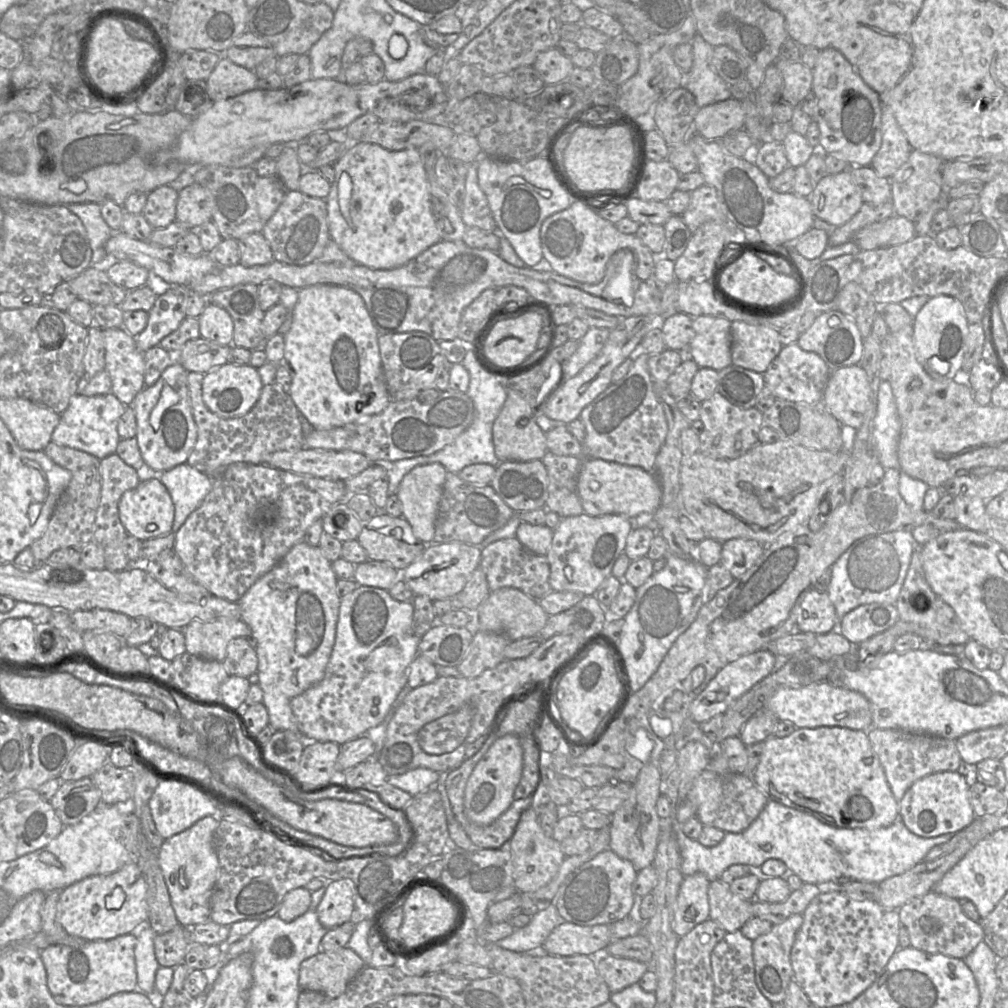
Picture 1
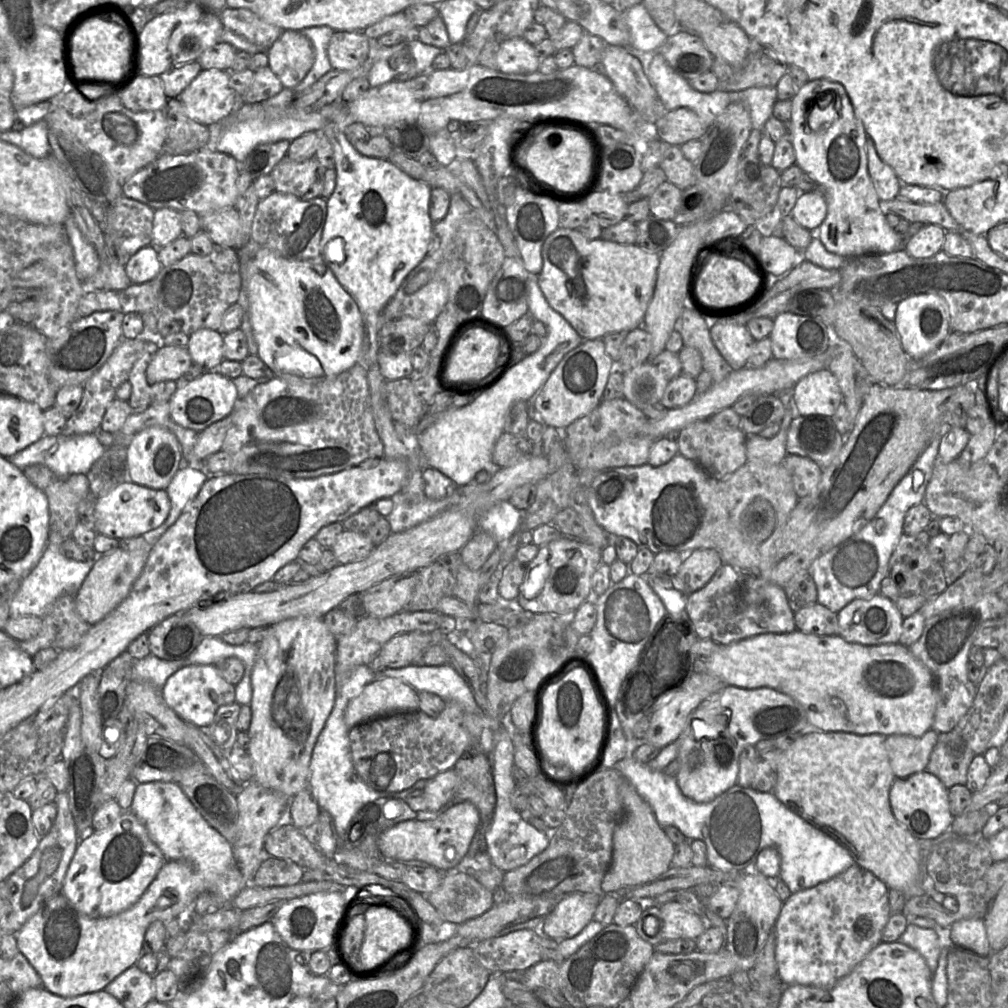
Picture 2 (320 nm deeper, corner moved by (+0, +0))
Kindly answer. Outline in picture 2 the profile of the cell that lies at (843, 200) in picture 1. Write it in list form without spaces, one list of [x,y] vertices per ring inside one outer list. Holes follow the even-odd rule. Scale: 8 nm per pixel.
[[[821,190],[800,192],[791,215],[802,227],[816,233],[827,215],[827,202]]]

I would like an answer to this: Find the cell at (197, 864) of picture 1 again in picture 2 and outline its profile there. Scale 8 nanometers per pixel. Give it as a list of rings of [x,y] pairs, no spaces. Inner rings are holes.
[[[165,861],[155,879],[140,899],[129,909],[109,917],[90,917],[80,912],[63,893],[47,899],[37,913],[31,916],[15,934],[20,952],[27,958],[42,980],[45,989],[63,997],[77,997],[97,992],[111,983],[129,967],[136,964],[143,954],[143,942],[149,925],[160,920],[163,923],[173,918],[194,912],[194,902],[199,895],[199,878],[185,861]]]

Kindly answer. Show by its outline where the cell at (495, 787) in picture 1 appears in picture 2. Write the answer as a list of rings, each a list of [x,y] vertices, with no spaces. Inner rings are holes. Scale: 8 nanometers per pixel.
[[[463,801],[448,809],[441,809],[439,811],[441,813],[435,819],[402,821],[378,834],[377,848],[380,855],[389,861],[424,861],[442,872],[455,872],[455,867],[468,852],[471,841],[480,826],[480,813],[477,807],[470,801]]]

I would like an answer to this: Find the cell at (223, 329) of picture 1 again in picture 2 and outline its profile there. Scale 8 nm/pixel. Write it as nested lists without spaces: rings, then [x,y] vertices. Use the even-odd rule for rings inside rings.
[[[200,328],[189,335],[187,350],[193,364],[215,370],[224,359],[223,335],[217,330]]]

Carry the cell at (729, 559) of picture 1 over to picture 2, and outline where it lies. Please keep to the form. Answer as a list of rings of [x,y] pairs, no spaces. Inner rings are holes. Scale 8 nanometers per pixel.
[[[712,548],[696,549],[685,554],[676,577],[681,581],[681,591],[689,595],[704,587],[722,566],[723,560]]]

